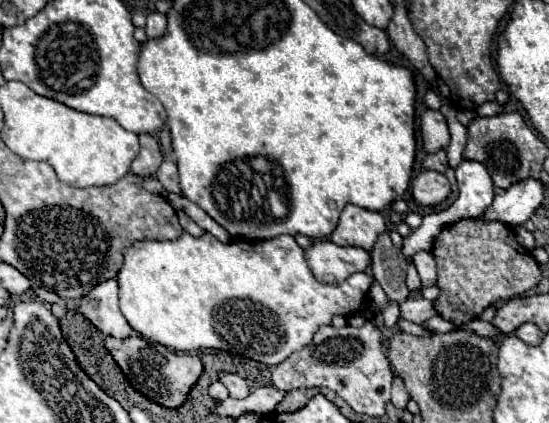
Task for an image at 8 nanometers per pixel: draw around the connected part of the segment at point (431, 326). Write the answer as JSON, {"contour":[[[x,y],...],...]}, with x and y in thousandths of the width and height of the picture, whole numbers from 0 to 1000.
{"contour":[[[787,747],[783,757],[769,761],[769,771],[772,771],[776,780],[787,780],[787,785],[816,785],[816,780],[827,780],[827,775],[831,775],[827,766],[805,757],[801,747]]]}

